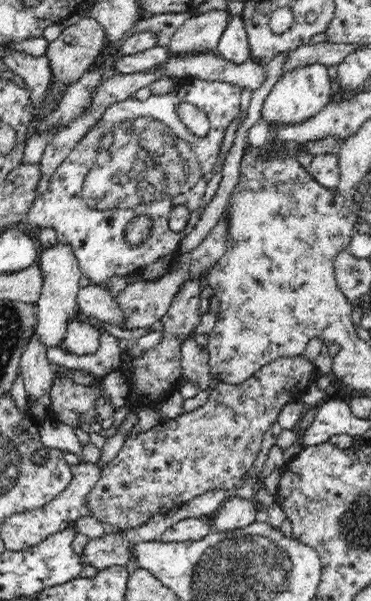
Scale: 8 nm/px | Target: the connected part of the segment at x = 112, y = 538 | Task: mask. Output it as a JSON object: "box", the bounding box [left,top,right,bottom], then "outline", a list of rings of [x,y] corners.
{"box":[82,533,136,571],"outline":[[[122,533],[105,534],[86,543],[82,559],[98,571],[116,565],[125,567],[127,562],[136,561],[131,546]]]}

